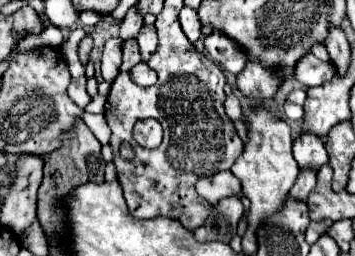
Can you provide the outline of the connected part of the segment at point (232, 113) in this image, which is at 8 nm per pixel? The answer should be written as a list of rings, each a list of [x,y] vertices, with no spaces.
[[[229,95],[225,99],[225,111],[227,111],[227,115],[229,115],[231,121],[241,119],[241,103],[239,103],[239,99],[235,95]]]

